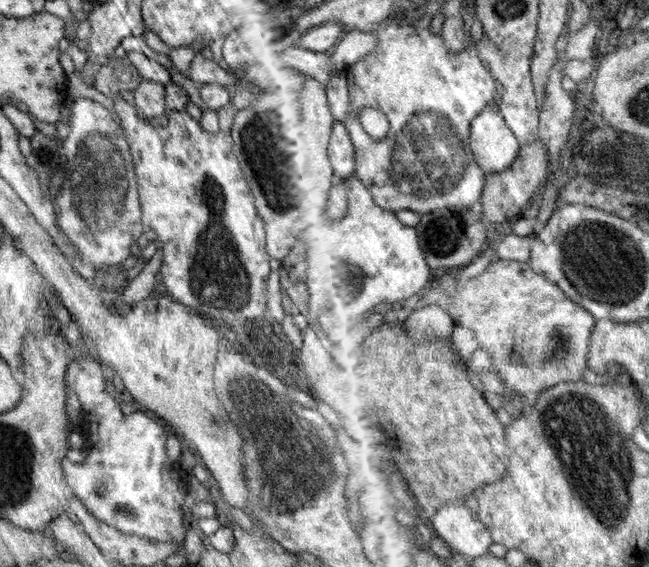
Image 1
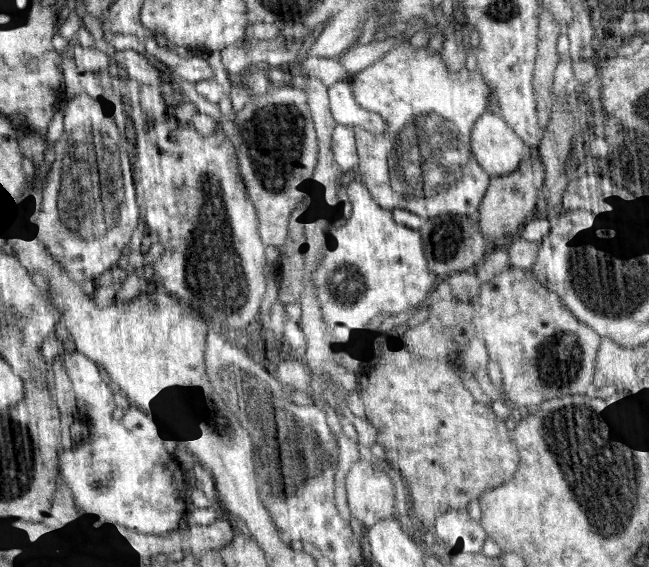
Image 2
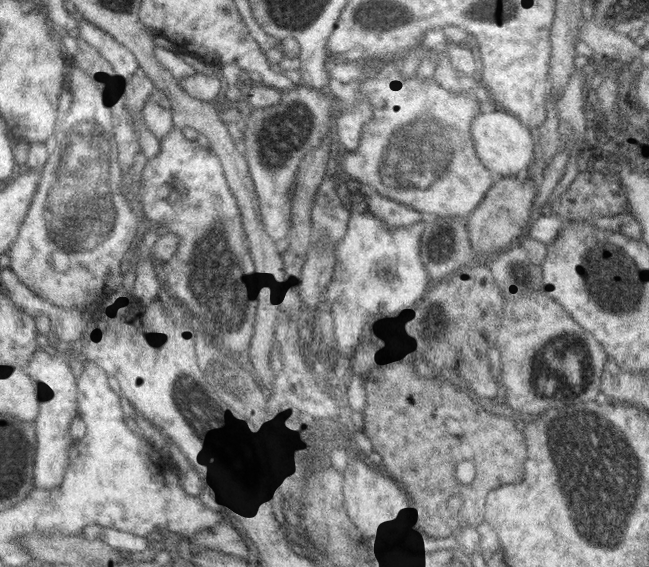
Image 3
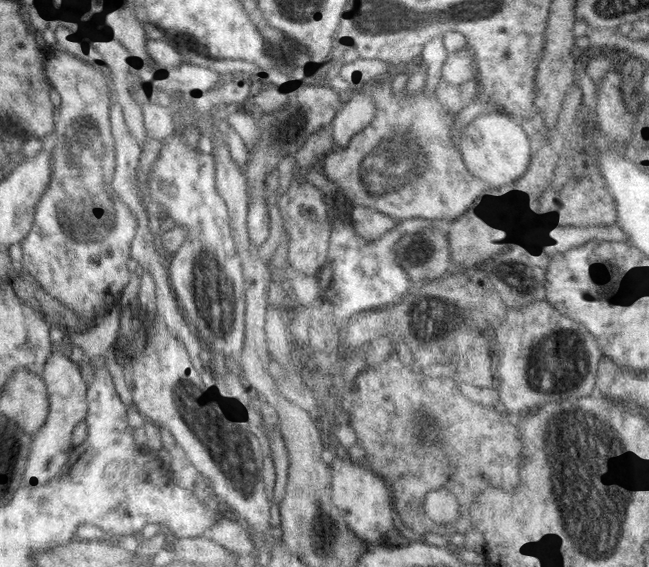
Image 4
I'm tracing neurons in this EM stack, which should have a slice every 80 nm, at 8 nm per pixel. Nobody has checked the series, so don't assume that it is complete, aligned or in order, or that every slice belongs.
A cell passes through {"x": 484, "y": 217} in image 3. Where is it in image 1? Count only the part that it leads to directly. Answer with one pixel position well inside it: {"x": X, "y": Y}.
{"x": 506, "y": 194}

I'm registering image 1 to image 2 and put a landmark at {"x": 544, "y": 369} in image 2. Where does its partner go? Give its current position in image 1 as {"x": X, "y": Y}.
{"x": 541, "y": 356}

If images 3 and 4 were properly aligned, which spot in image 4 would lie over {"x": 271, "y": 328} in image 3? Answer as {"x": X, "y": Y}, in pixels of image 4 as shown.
{"x": 260, "y": 328}

